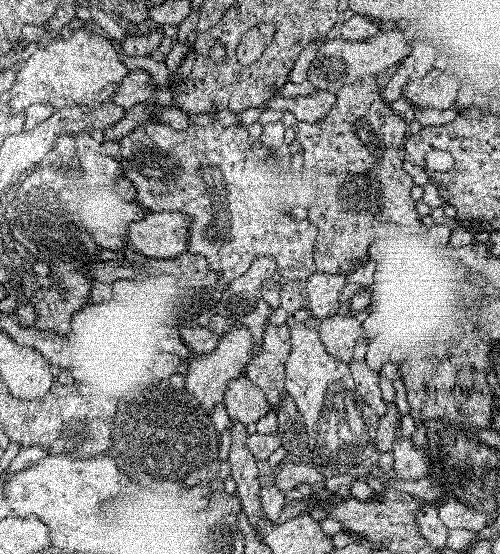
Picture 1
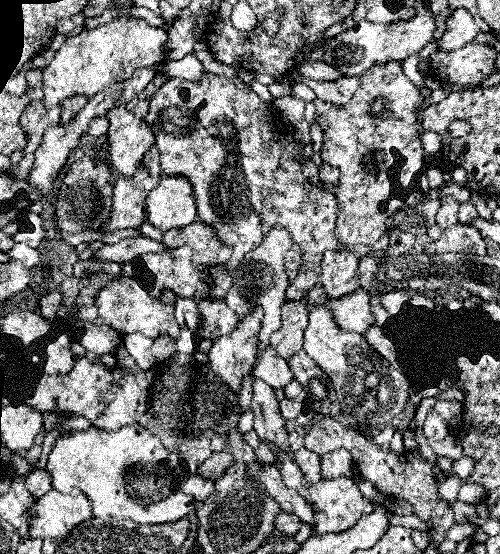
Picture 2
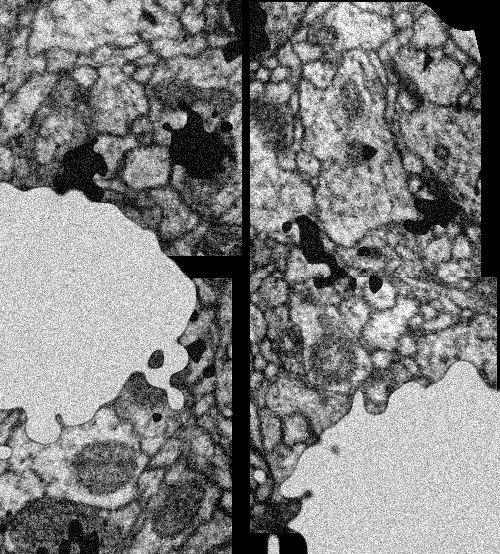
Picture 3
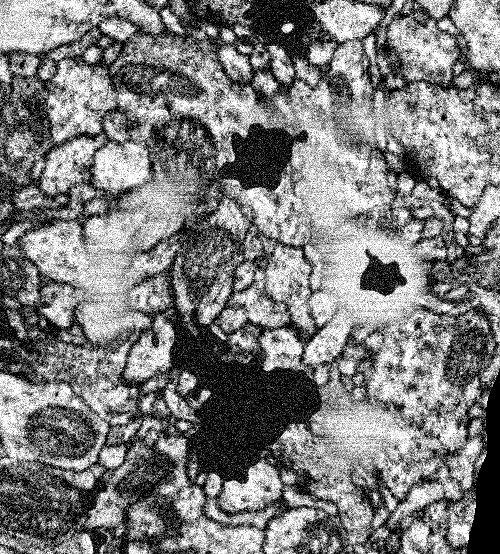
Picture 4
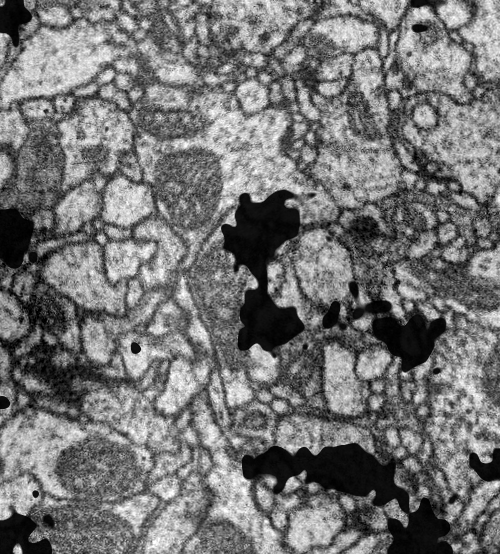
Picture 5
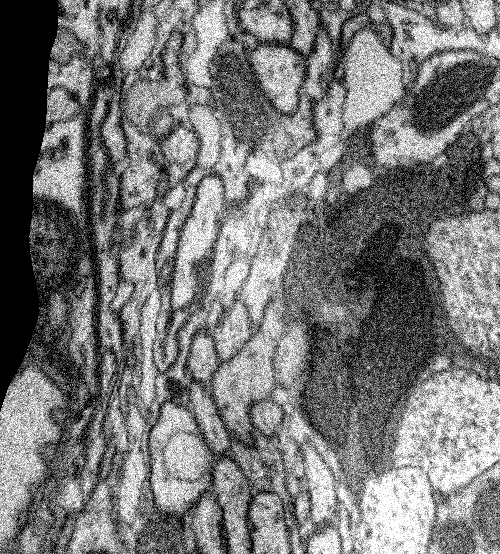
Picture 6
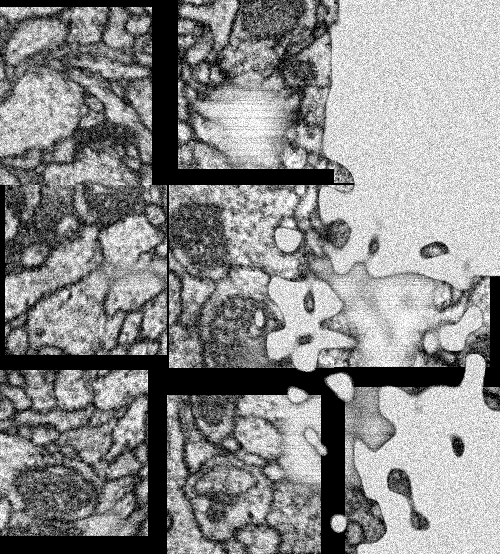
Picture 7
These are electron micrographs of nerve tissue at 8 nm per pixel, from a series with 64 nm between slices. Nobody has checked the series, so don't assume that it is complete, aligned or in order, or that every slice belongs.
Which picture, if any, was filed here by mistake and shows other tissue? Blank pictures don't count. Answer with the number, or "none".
6

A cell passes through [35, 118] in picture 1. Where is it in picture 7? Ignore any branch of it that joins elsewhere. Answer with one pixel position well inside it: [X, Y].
[32, 160]

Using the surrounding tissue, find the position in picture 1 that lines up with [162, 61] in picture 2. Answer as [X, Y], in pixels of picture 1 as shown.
[130, 100]

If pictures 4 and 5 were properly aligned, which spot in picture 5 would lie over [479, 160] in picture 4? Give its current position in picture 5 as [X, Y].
[492, 158]

